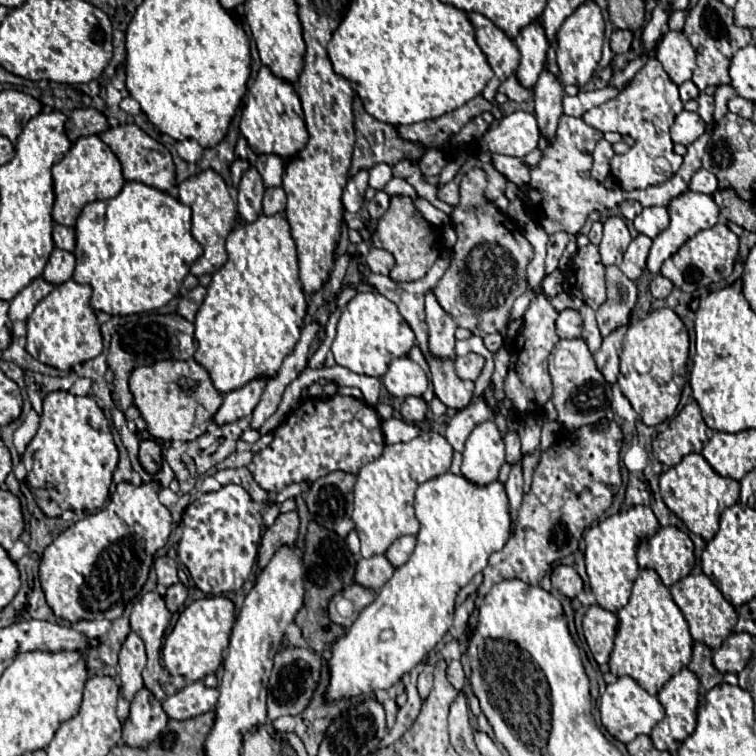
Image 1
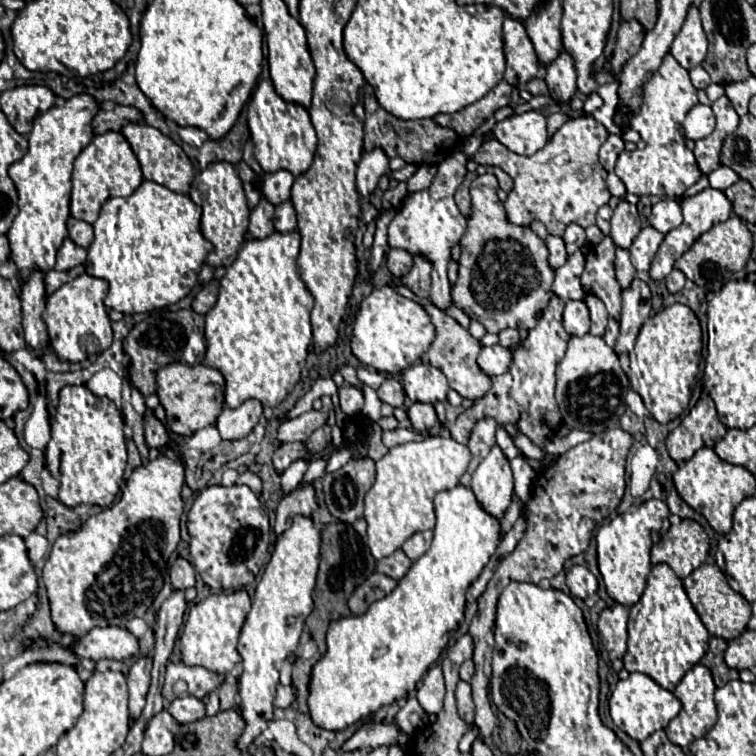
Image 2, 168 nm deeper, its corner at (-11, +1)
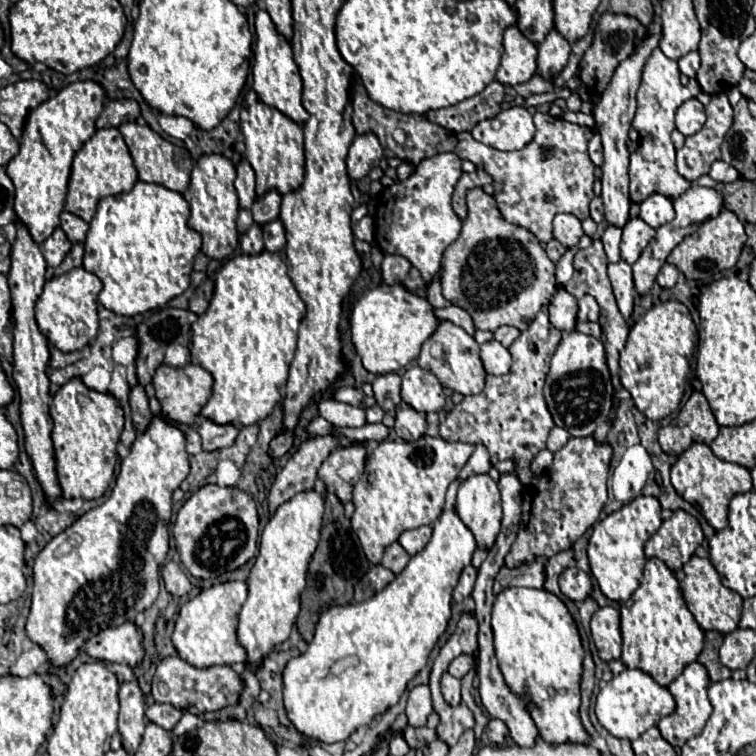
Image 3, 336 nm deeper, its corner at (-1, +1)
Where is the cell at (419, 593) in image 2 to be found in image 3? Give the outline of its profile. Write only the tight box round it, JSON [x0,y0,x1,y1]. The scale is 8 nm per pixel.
[282,510,476,744]

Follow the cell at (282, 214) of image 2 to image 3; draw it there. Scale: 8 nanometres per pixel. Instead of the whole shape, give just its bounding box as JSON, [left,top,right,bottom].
[262,220,286,252]

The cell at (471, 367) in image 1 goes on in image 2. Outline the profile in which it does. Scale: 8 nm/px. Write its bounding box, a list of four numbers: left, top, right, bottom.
[476,344,512,376]

